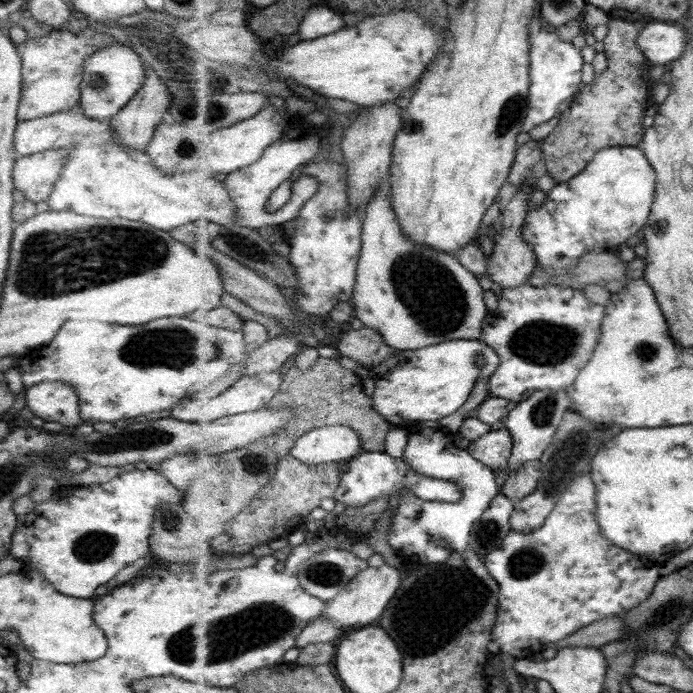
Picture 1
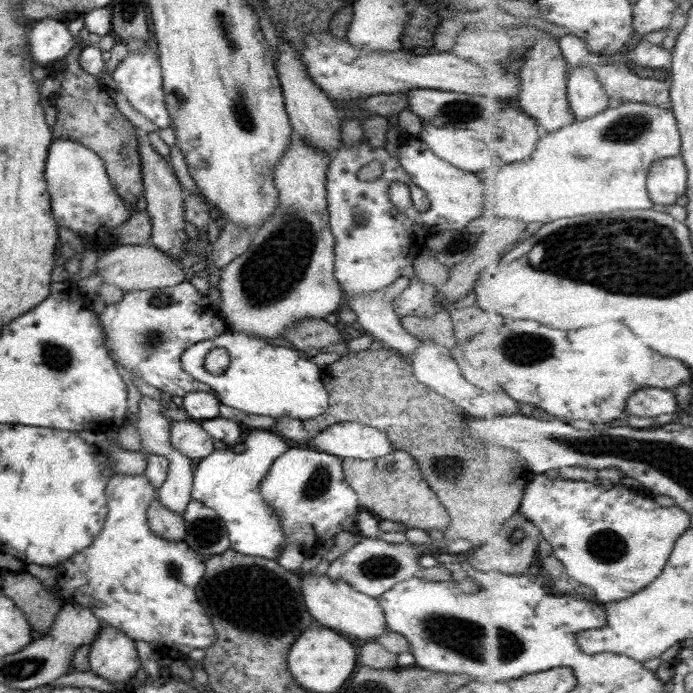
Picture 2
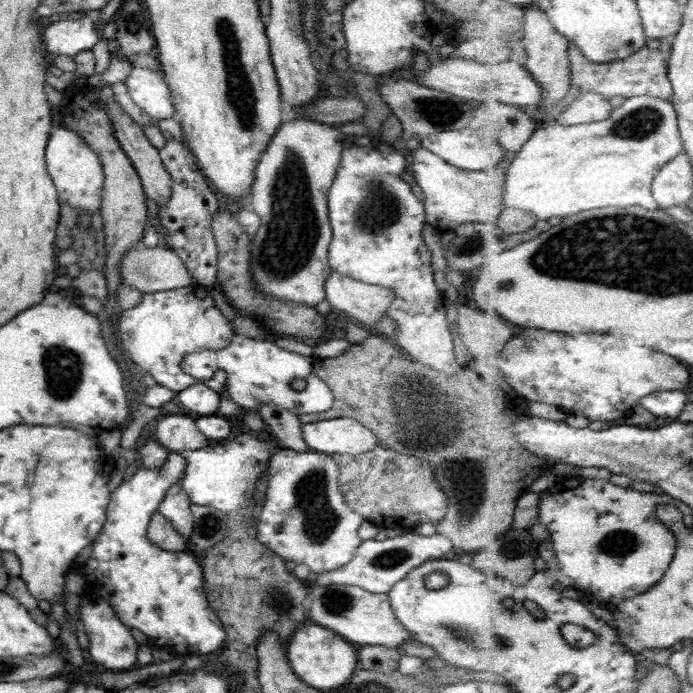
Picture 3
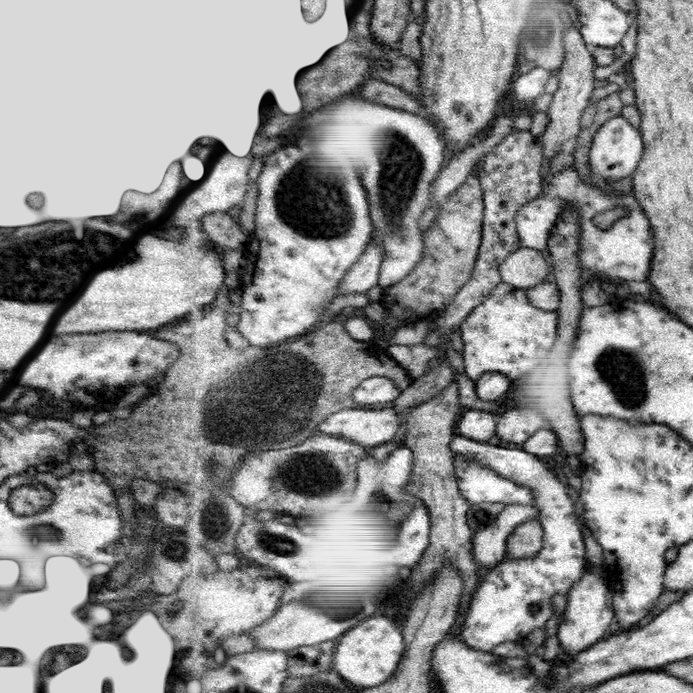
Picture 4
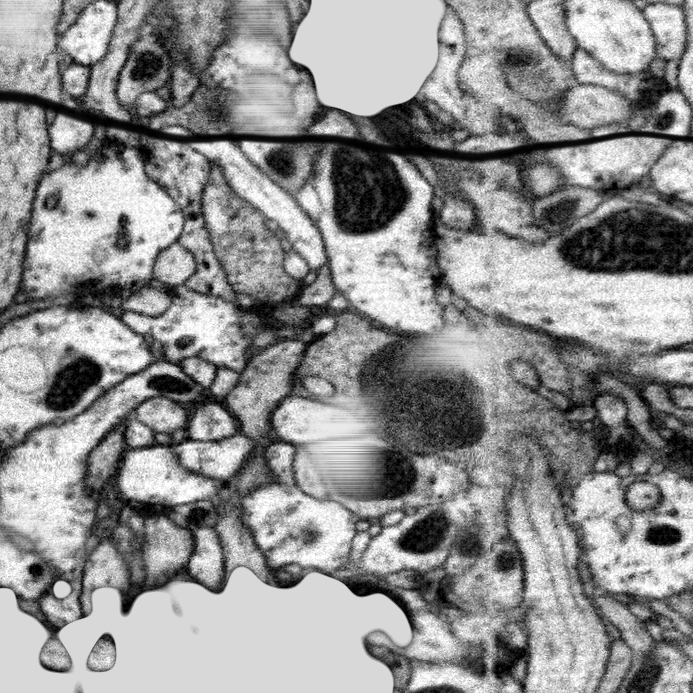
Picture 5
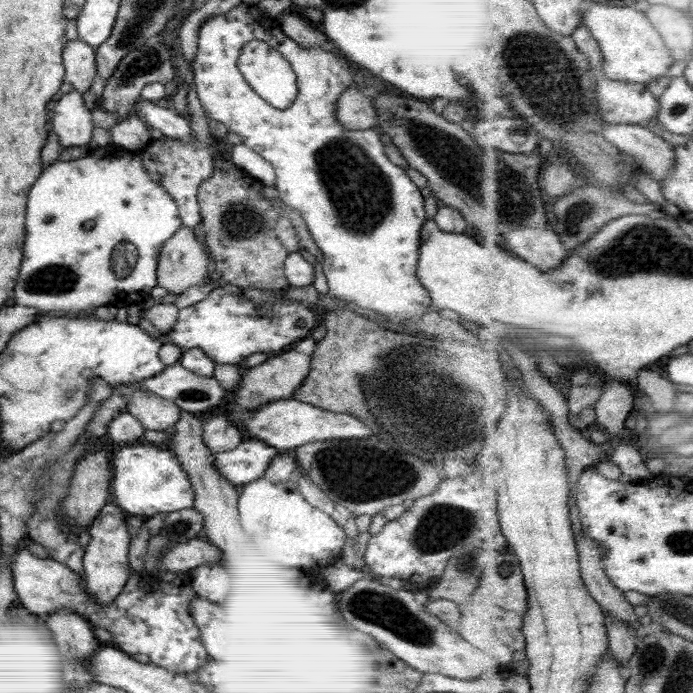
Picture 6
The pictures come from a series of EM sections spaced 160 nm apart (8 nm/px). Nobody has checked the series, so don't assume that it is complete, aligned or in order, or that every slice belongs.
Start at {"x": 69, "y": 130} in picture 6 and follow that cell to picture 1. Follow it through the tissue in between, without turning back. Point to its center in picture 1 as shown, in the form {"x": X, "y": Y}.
{"x": 595, "y": 213}

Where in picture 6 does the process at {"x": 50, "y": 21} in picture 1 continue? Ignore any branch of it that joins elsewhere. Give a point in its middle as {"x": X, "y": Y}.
{"x": 677, "y": 29}

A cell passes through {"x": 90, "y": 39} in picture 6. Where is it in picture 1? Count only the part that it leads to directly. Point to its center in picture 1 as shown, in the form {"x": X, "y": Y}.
{"x": 661, "y": 43}

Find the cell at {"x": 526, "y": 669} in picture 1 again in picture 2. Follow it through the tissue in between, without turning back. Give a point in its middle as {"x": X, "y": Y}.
{"x": 114, "y": 657}

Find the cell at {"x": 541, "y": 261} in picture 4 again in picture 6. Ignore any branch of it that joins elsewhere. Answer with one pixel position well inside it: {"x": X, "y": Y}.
{"x": 181, "y": 264}

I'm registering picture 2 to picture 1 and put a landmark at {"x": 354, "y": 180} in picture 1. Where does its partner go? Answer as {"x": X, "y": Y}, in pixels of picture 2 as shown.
{"x": 338, "y": 180}

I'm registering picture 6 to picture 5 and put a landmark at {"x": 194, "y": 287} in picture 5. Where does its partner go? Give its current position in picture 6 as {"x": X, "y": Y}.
{"x": 194, "y": 292}

